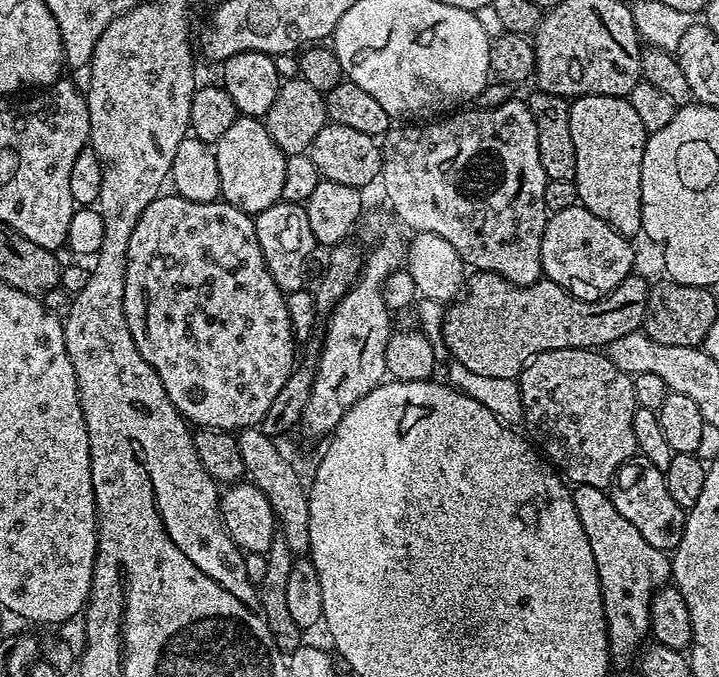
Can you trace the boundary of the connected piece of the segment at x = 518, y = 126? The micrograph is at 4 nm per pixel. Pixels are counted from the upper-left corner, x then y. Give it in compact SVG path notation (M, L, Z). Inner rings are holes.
M511 98L506 103L495 106L494 109L473 107L471 110L456 110L437 120L440 120L437 124L428 124L425 128L420 125L420 122L409 123L412 124L409 128L392 126L382 137L378 180L381 185L384 183L384 196L388 199L393 214L397 216L395 219L405 229L407 229L406 227L412 228L413 233L429 232L430 234L438 234L438 238L446 238L446 242L450 242L450 246L454 246L454 250L458 250L458 254L469 269L476 272L493 272L520 288L526 288L529 284L536 283L542 276L540 270L542 234L546 230L546 222L550 215L544 201L546 182L549 178L542 170L542 158L538 158L538 130L534 126L534 118L530 114L527 103L523 99Z

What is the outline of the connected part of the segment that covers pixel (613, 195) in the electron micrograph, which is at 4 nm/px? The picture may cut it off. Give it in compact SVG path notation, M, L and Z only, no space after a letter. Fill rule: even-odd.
M578 96L569 103L570 135L574 137L576 159L576 194L590 214L598 214L618 234L629 238L641 235L642 220L642 160L650 133L642 126L634 106L622 96Z

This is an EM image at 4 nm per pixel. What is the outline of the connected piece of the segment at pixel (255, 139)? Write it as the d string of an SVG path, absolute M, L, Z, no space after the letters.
M237 115L234 126L214 146L218 158L218 182L223 203L255 214L280 203L282 181L286 178L286 157L270 138L263 119Z

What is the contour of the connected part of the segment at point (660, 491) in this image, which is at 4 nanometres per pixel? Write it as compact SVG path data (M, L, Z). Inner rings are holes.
M637 455L635 458L628 460L616 472L615 478L610 485L610 495L614 502L614 510L626 518L626 522L631 522L637 528L638 534L650 542L665 554L671 553L682 542L684 533L685 509L670 498L670 490L666 490L666 478L664 472L654 466L645 456Z

